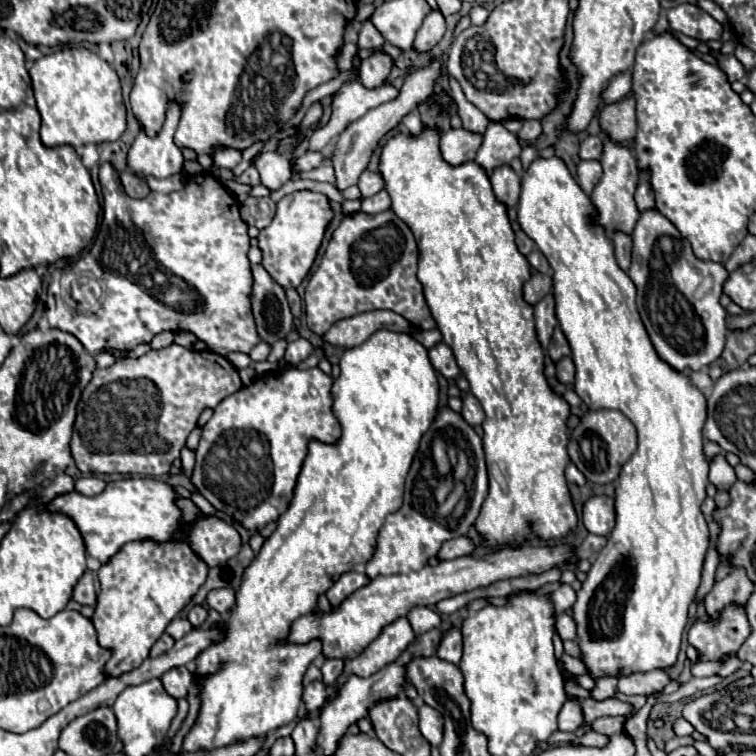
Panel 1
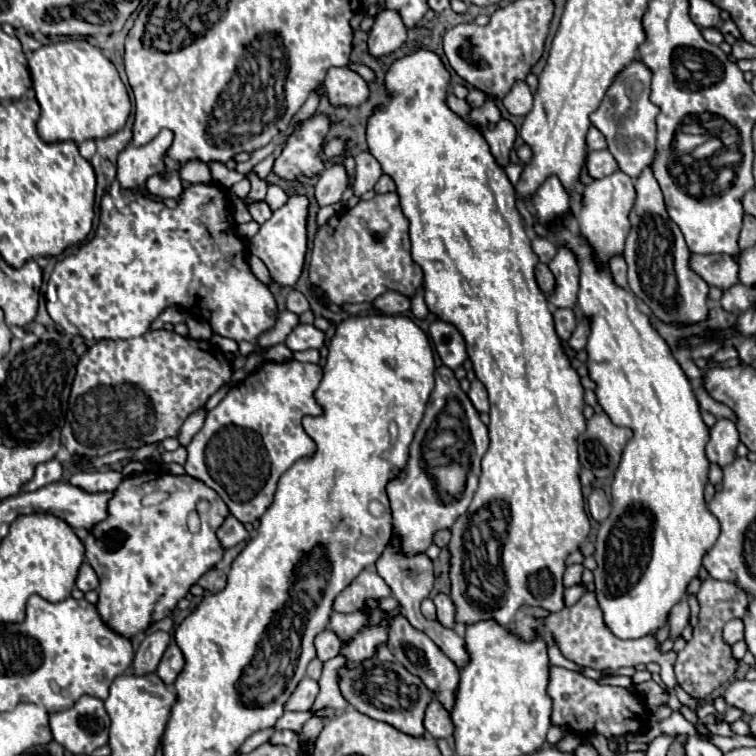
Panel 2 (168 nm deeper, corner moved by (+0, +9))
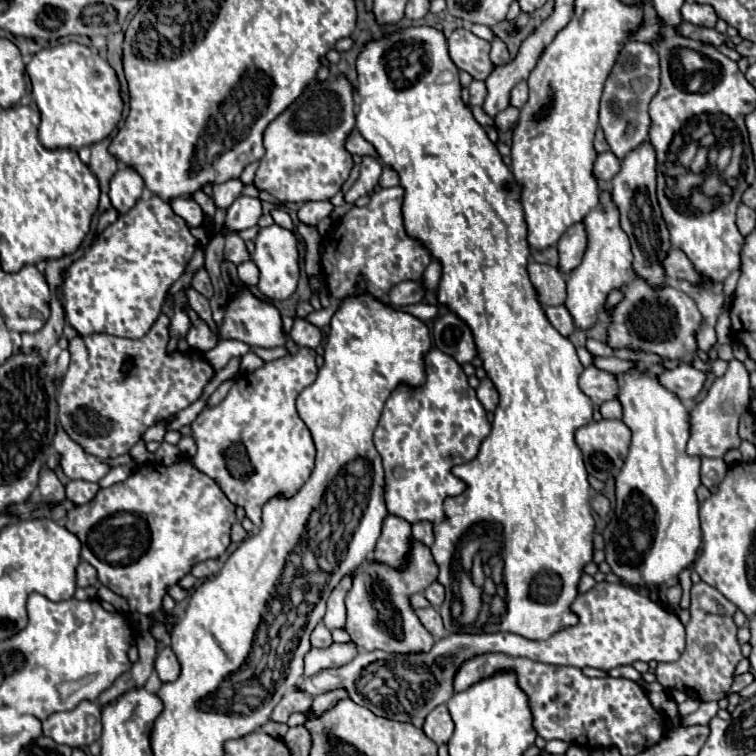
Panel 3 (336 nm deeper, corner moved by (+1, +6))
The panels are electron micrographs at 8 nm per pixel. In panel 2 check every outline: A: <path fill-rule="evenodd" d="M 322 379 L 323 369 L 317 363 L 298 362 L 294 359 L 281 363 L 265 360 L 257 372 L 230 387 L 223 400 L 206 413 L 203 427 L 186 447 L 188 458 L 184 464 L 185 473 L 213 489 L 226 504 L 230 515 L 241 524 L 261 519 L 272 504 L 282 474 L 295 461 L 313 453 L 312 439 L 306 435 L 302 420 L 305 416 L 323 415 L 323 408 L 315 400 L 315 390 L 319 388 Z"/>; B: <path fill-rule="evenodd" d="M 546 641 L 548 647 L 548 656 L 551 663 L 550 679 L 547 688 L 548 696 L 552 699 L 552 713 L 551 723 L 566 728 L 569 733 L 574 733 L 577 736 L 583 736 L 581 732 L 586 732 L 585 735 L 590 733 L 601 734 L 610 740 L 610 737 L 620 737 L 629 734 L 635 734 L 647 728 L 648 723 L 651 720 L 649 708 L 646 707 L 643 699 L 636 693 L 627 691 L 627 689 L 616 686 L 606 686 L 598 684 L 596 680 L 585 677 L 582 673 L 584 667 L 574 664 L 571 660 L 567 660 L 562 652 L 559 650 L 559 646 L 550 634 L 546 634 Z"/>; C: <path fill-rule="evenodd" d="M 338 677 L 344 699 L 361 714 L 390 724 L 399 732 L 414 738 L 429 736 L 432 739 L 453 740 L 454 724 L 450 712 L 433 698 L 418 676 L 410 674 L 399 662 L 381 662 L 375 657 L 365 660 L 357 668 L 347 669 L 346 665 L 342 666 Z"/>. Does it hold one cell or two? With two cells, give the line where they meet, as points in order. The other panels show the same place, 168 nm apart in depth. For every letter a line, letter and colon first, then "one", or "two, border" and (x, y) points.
A: one
B: two, border (552, 665), (566, 667), (581, 673)
C: two, border (433, 698), (423, 713), (423, 727), (427, 735)

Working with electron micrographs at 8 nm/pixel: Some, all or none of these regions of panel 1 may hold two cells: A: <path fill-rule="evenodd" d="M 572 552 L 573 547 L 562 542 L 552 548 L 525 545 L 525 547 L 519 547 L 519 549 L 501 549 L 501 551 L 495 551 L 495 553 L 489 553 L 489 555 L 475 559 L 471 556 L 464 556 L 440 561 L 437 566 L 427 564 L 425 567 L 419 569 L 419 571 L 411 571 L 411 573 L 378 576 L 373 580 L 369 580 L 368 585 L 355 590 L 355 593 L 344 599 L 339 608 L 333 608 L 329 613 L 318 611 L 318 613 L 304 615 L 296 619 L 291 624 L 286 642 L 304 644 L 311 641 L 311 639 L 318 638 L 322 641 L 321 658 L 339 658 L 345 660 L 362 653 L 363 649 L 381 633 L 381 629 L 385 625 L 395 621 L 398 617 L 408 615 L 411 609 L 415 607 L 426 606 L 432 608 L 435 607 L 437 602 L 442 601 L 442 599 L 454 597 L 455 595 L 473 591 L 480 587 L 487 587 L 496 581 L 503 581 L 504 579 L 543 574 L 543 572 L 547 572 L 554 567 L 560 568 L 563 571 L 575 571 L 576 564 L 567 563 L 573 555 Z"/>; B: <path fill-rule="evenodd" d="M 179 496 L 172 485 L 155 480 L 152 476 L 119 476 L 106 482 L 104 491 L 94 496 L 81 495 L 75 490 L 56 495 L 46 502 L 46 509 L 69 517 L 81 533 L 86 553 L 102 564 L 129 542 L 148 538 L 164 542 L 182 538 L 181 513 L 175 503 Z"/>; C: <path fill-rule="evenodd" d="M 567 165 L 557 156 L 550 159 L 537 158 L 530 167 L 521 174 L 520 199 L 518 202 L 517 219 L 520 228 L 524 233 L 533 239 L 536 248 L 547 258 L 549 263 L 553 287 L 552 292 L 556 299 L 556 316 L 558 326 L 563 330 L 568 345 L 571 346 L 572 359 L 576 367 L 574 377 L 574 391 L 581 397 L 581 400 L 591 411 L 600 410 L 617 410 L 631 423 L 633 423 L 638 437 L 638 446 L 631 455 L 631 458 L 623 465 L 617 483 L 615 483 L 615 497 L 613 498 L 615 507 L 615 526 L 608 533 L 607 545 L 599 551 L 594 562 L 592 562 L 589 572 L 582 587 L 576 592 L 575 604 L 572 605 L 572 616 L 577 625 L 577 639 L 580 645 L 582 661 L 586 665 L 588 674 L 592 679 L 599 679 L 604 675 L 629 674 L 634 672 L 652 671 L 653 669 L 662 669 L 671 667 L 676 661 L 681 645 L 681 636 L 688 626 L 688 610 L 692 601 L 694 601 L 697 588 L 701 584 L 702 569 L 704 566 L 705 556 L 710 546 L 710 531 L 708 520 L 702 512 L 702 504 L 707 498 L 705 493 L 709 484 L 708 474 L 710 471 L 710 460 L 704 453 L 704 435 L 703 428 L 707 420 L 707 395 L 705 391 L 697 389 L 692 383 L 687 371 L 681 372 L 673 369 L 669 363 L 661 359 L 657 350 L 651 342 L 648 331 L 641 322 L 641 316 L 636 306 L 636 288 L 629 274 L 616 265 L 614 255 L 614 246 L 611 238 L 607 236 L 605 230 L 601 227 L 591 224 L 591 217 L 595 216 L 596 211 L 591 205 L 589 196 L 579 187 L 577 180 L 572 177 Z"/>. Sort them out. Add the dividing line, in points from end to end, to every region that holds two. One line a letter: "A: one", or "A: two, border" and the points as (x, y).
A: one
B: one
C: one

